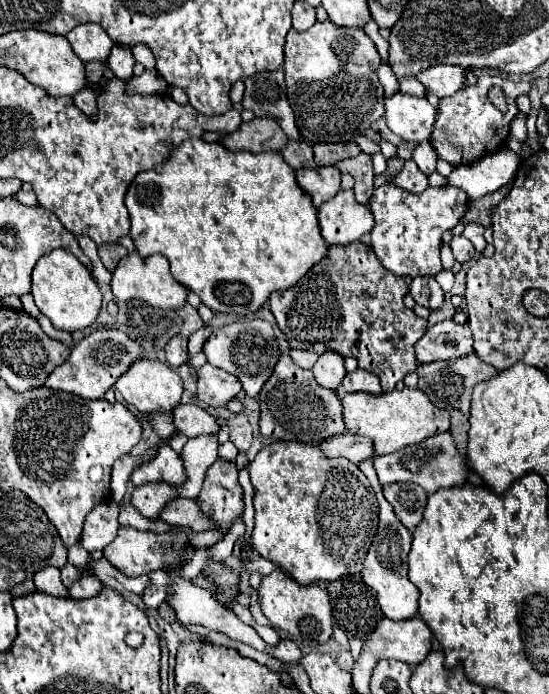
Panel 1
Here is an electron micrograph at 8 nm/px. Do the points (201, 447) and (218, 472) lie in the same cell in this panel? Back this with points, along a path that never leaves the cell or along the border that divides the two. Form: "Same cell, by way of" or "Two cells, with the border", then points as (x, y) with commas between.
Two cells, with the border (198, 497), (202, 489), (202, 484), (205, 480), (207, 469), (209, 469), (209, 467), (211, 467), (213, 463), (216, 463), (218, 458)

